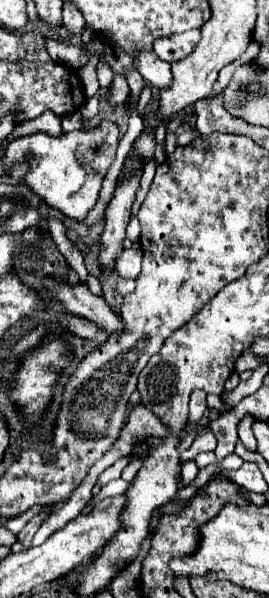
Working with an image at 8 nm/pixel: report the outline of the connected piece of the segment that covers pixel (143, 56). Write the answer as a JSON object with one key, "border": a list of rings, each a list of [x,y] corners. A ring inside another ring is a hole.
{"border":[[[138,51],[138,59],[134,65],[148,83],[158,87],[170,83],[170,63],[160,61],[158,55],[154,55],[154,51]]]}

